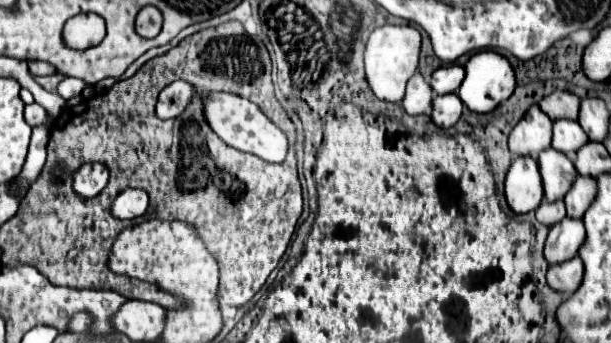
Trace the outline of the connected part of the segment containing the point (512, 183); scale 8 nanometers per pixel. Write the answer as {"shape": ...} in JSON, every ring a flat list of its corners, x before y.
{"shape":[[517,157,505,179,505,197,515,213,529,213,541,205,543,185,537,161,531,157]]}

